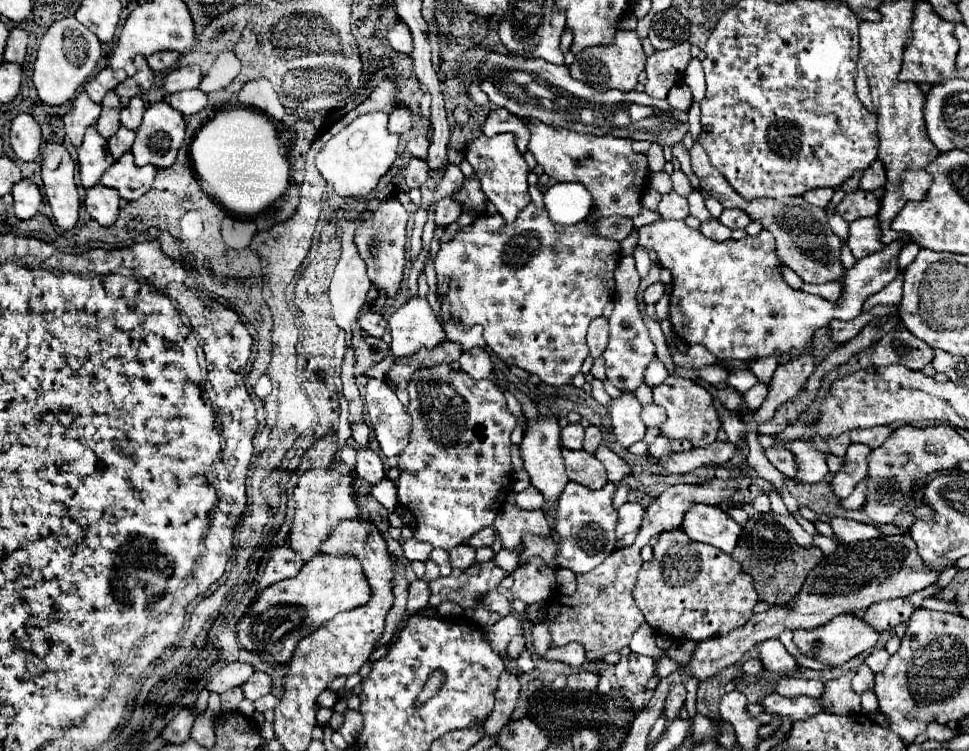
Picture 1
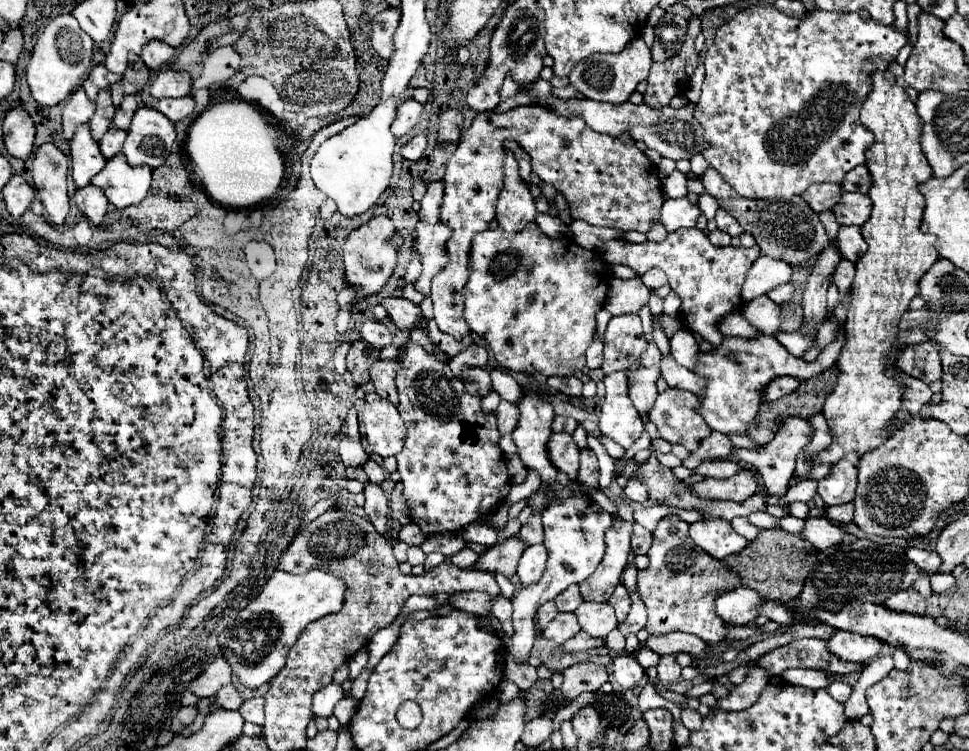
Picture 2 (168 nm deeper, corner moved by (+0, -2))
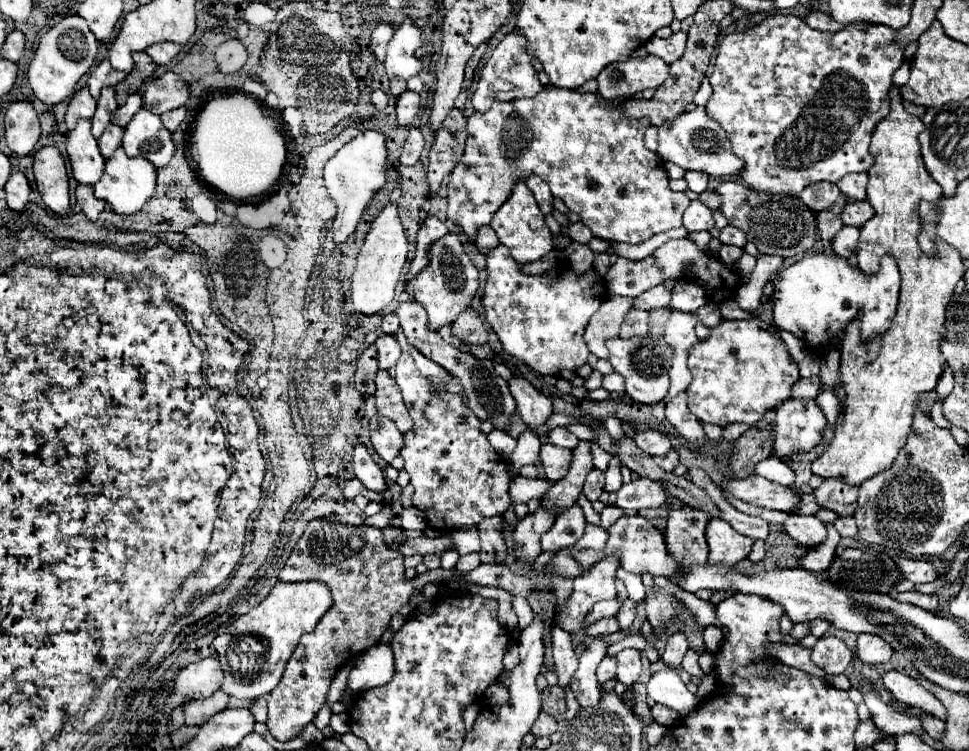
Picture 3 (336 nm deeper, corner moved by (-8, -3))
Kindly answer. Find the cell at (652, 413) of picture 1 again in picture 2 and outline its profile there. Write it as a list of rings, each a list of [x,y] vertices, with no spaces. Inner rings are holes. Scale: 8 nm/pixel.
[[[651,342],[641,354],[639,366],[635,370],[627,372],[629,378],[629,398],[637,410],[649,410],[653,408],[653,402],[657,398],[657,380],[661,378],[659,372],[659,358],[661,352],[655,342]]]

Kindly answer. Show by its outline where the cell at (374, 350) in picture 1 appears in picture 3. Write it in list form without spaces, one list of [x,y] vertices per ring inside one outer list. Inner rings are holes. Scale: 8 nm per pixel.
[[[369,345],[357,359],[357,373],[355,373],[355,387],[363,395],[371,395],[375,391],[375,373],[377,367],[377,349]]]

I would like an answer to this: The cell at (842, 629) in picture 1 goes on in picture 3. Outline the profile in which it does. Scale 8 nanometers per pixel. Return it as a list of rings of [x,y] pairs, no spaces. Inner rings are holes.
[[[859,635],[857,637],[857,645],[855,645],[855,657],[861,663],[885,663],[891,659],[893,649],[889,647],[889,643],[885,643],[881,637],[877,635]]]

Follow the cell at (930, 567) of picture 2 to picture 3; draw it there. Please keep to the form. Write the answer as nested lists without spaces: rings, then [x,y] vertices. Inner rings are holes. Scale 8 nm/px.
[[[899,559],[899,569],[905,575],[905,579],[913,581],[913,583],[929,583],[937,579],[937,569],[933,567],[933,563],[925,561],[925,559]]]

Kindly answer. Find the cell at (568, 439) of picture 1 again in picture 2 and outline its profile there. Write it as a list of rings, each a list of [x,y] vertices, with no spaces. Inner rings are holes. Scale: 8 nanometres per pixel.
[[[559,432],[549,438],[549,460],[553,460],[553,466],[557,466],[559,472],[567,474],[569,480],[577,478],[579,448],[575,446],[571,434]]]

